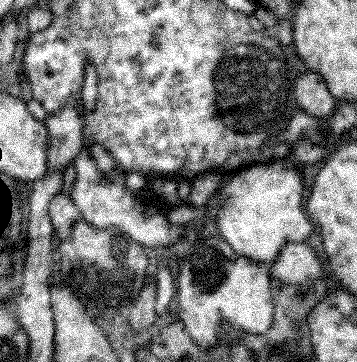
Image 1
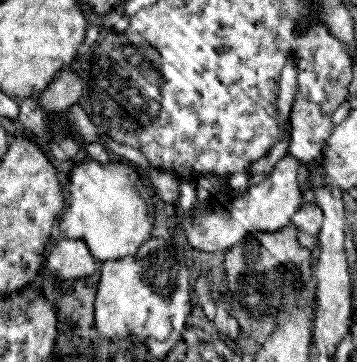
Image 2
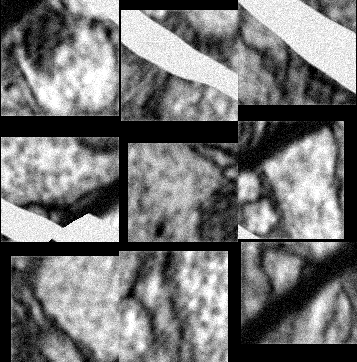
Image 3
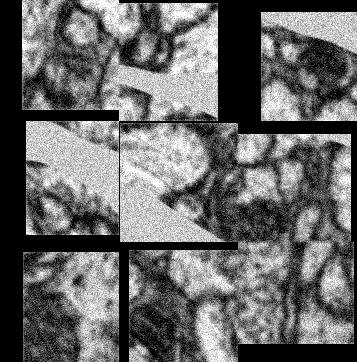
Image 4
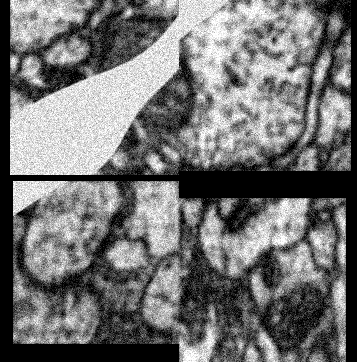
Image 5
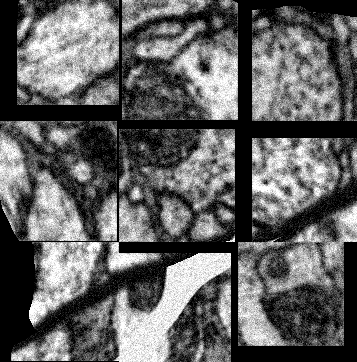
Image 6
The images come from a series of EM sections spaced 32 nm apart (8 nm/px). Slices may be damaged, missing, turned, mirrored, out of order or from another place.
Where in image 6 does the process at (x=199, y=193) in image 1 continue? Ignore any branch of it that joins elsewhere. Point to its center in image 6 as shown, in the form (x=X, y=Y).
(x=173, y=215)

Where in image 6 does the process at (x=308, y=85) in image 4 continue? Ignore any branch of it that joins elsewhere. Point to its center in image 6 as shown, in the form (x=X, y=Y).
(x=79, y=169)

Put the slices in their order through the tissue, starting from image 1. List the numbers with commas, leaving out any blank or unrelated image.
1, 2, 5, 3, 4, 6

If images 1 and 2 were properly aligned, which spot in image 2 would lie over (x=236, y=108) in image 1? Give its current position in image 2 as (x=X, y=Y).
(x=141, y=106)

